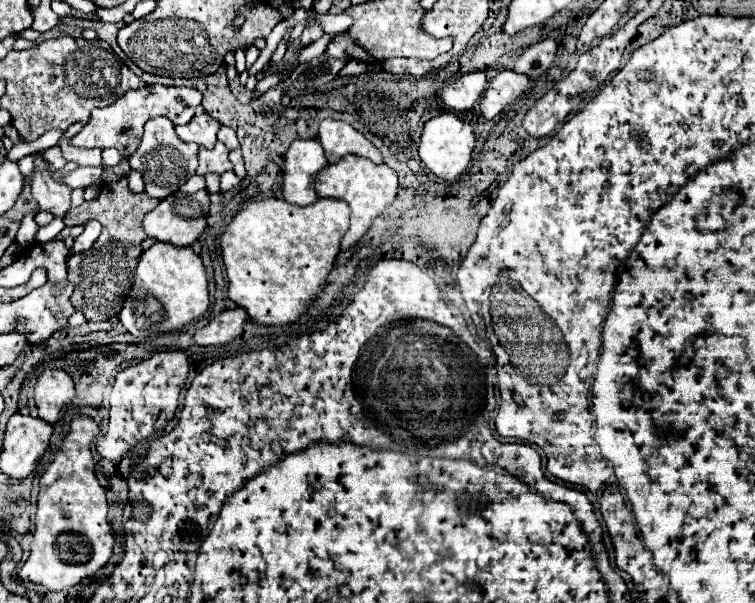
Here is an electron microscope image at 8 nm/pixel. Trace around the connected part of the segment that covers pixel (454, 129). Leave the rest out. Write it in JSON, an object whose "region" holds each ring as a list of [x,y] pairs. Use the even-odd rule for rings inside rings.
{"region":[[[441,114],[437,118],[431,118],[425,124],[421,134],[421,144],[419,144],[419,158],[435,176],[439,176],[441,180],[453,182],[469,168],[473,148],[475,148],[473,128],[461,118],[457,118],[455,114]]]}

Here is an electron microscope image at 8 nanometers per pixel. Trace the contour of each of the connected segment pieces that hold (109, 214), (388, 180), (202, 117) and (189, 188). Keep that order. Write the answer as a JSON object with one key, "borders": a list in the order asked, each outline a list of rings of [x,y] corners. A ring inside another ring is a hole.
{"borders":[[[[123,176],[117,182],[109,182],[109,188],[103,188],[95,200],[83,202],[81,206],[71,208],[67,212],[63,220],[65,226],[87,224],[89,220],[97,220],[103,226],[101,236],[89,250],[71,254],[67,260],[67,274],[69,274],[69,280],[75,284],[71,304],[75,306],[75,310],[83,312],[87,322],[105,322],[119,316],[123,302],[133,286],[135,264],[143,254],[141,242],[147,238],[141,224],[143,216],[151,212],[151,208],[155,208],[157,204],[159,200],[147,196],[145,192],[143,194],[131,192],[127,178]]],[[[343,156],[337,164],[329,164],[327,168],[323,168],[323,172],[317,174],[315,190],[319,198],[345,200],[351,208],[351,226],[341,240],[341,250],[349,250],[363,238],[363,234],[371,228],[373,220],[381,216],[383,210],[397,198],[397,188],[399,184],[393,168],[389,168],[387,164],[377,166],[361,156]]],[[[195,114],[193,120],[185,126],[175,126],[177,130],[177,136],[183,140],[183,142],[195,142],[199,146],[205,146],[205,148],[213,148],[215,142],[217,142],[217,132],[219,132],[221,124],[211,118],[209,114]]],[[[193,174],[193,176],[181,186],[183,192],[197,192],[197,190],[203,190],[203,188],[205,188],[205,178],[203,178],[203,176],[197,176],[197,174]]]]}

